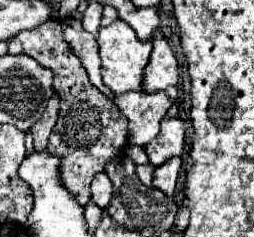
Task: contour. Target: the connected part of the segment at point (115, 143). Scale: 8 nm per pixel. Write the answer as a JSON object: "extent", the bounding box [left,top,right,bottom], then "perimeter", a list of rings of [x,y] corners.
{"extent":[17,20,127,206],"perimeter":[[[47,20],[35,30],[21,32],[17,38],[21,40],[27,56],[35,58],[45,68],[53,68],[55,72],[53,90],[61,94],[61,114],[51,132],[47,150],[61,156],[61,180],[77,202],[85,206],[89,202],[89,186],[93,176],[103,172],[103,166],[111,158],[123,154],[127,144],[127,118],[119,112],[119,108],[115,108],[113,100],[109,100],[89,82],[81,60],[67,48],[67,42],[63,40],[59,20]]]}

